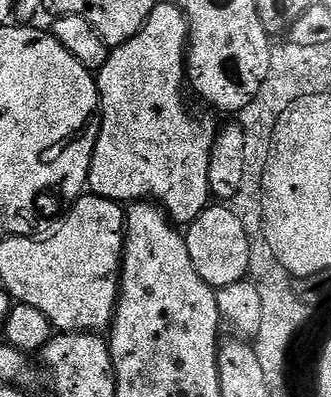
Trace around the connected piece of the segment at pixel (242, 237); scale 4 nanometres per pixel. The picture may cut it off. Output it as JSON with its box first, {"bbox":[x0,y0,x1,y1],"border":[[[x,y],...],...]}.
{"bbox":[185,203,251,291],"border":[[[211,203],[197,219],[186,226],[185,236],[189,247],[189,259],[197,267],[197,275],[216,291],[230,287],[232,283],[248,280],[251,271],[251,240],[245,223],[236,215],[234,208],[223,203]]]}

